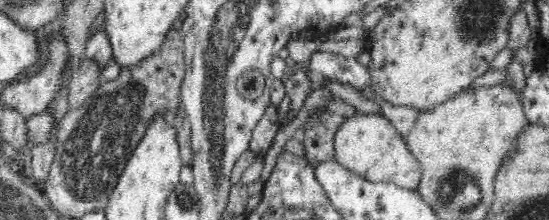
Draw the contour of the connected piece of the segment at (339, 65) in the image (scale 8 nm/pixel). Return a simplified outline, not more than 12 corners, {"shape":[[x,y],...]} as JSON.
{"shape":[[317,50],[310,67],[358,89],[374,87],[355,58]]}

